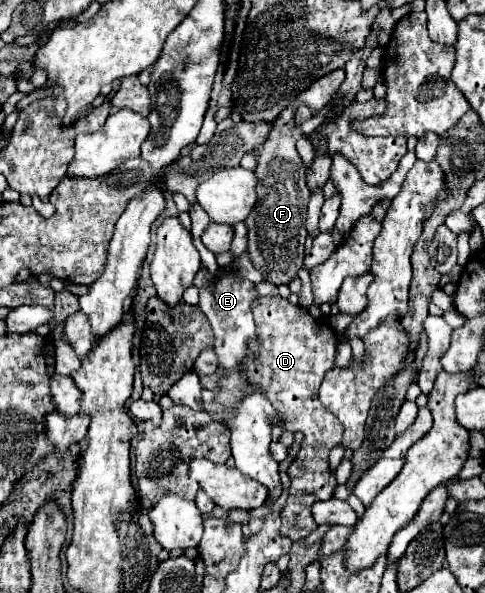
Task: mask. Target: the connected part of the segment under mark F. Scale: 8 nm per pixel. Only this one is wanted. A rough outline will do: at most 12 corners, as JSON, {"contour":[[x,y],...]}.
{"contour":[[325,74],[277,116],[259,148],[247,252],[289,284],[305,258],[311,192],[293,112],[323,108],[345,80]]}

